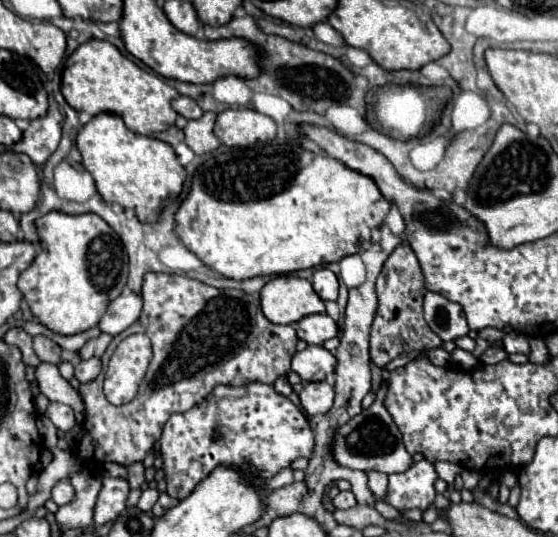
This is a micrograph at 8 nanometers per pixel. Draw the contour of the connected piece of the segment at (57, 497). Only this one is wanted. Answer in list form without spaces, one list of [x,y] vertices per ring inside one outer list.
[[[70,479],[58,481],[58,483],[54,485],[54,489],[52,489],[52,501],[54,501],[56,505],[68,505],[68,503],[74,501],[74,497],[76,497],[76,491],[74,491]]]

